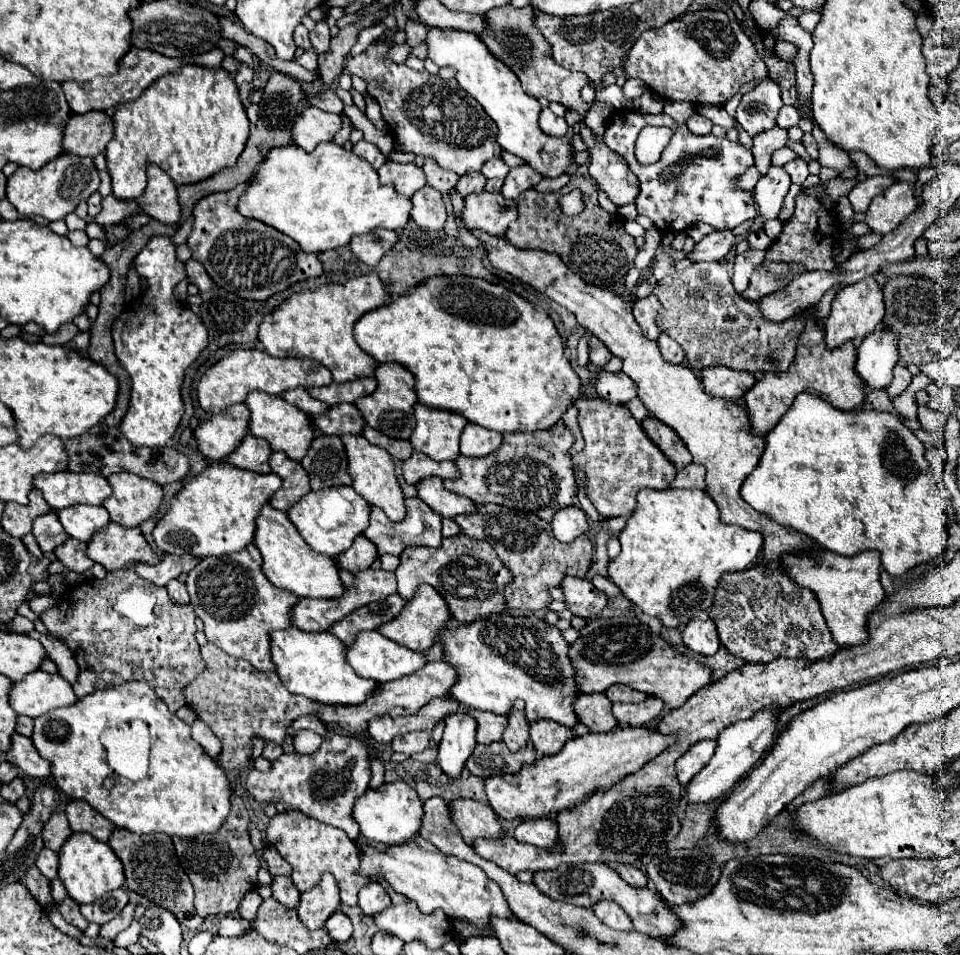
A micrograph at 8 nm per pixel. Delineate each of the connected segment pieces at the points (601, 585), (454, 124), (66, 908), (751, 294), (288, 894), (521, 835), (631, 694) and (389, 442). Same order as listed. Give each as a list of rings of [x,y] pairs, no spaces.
[[[594,575],[592,583],[594,583],[600,591],[604,591],[606,595],[612,595],[612,597],[620,595],[620,589],[618,589],[616,585],[612,585],[612,581],[610,581],[610,579],[606,579],[606,577],[602,577],[602,575]]]
[[[386,29],[374,43],[368,45],[366,51],[362,51],[360,55],[346,61],[346,69],[350,73],[362,77],[368,85],[368,93],[378,101],[380,113],[382,113],[384,121],[388,123],[390,131],[394,133],[394,149],[402,151],[402,153],[414,153],[420,157],[430,157],[442,169],[454,171],[458,175],[464,175],[466,171],[480,171],[484,161],[500,157],[502,149],[494,139],[498,133],[494,121],[486,115],[482,105],[458,85],[456,79],[444,81],[440,75],[432,75],[428,71],[412,71],[404,63],[394,63],[386,57],[390,47],[394,45],[392,37],[396,31],[398,29]]]
[[[68,897],[68,899],[64,899],[64,901],[58,905],[58,911],[62,913],[62,917],[64,917],[68,923],[76,925],[80,931],[84,931],[84,929],[88,927],[88,921],[80,915],[78,903],[74,903],[70,897]]]
[[[760,265],[754,269],[752,277],[750,277],[750,287],[742,293],[742,297],[754,301],[754,299],[762,299],[764,295],[776,291],[776,289],[782,289],[786,287],[790,281],[794,279],[794,275],[788,275],[788,279],[774,279],[768,271],[766,271],[766,265]]]
[[[274,877],[272,881],[272,897],[280,903],[280,905],[290,905],[290,907],[298,907],[298,889],[294,887],[294,883],[290,881],[290,877]]]
[[[526,819],[514,829],[514,837],[538,849],[554,849],[558,845],[558,823],[552,819]]]
[[[618,685],[618,687],[610,687],[610,689],[606,691],[606,697],[608,697],[612,703],[640,703],[640,701],[644,701],[648,695],[642,693],[642,691],[636,691],[636,689]]]
[[[364,427],[362,435],[364,435],[370,443],[374,443],[374,445],[378,445],[378,447],[386,449],[394,459],[406,461],[406,459],[410,457],[410,453],[412,453],[412,445],[410,445],[410,441],[390,439],[390,437],[386,437],[386,435],[378,433],[378,431],[376,431],[376,429],[372,429],[372,427]]]

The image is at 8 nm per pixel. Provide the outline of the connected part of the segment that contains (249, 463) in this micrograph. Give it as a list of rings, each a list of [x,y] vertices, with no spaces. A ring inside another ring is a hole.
[[[248,433],[242,439],[242,443],[238,445],[238,449],[234,453],[230,453],[226,459],[228,459],[228,463],[232,463],[240,469],[270,473],[270,465],[268,465],[270,453],[272,453],[272,449],[264,439],[258,439]]]

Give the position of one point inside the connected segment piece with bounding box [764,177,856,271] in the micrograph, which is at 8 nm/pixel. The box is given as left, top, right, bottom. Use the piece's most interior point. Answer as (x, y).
(808, 237)

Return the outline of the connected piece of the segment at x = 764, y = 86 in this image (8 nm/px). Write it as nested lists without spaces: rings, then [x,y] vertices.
[[[766,79],[758,83],[754,91],[748,91],[742,97],[740,107],[736,111],[736,119],[742,129],[750,137],[754,137],[776,125],[776,115],[782,105],[784,103],[780,99],[780,87],[774,81]]]

